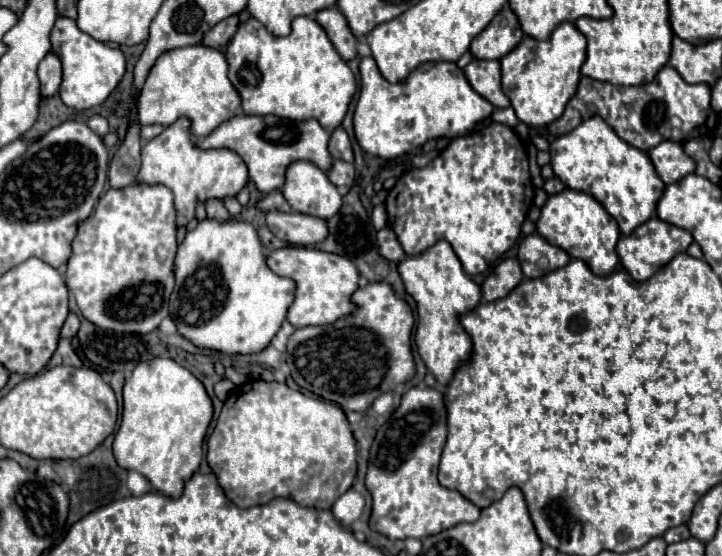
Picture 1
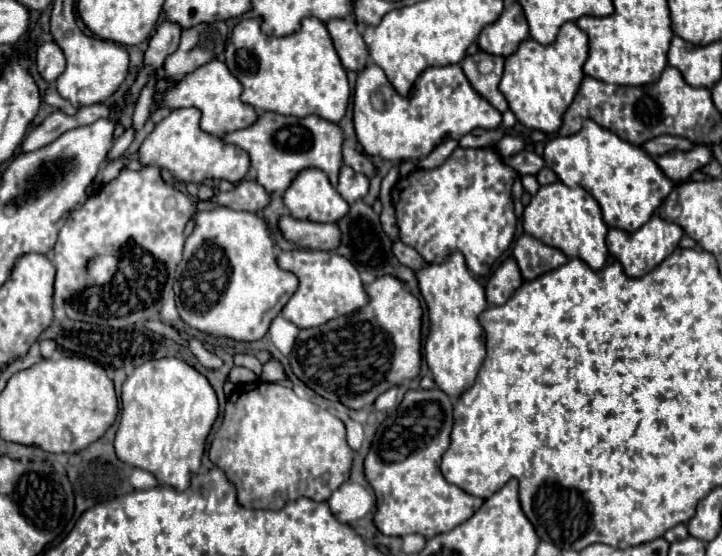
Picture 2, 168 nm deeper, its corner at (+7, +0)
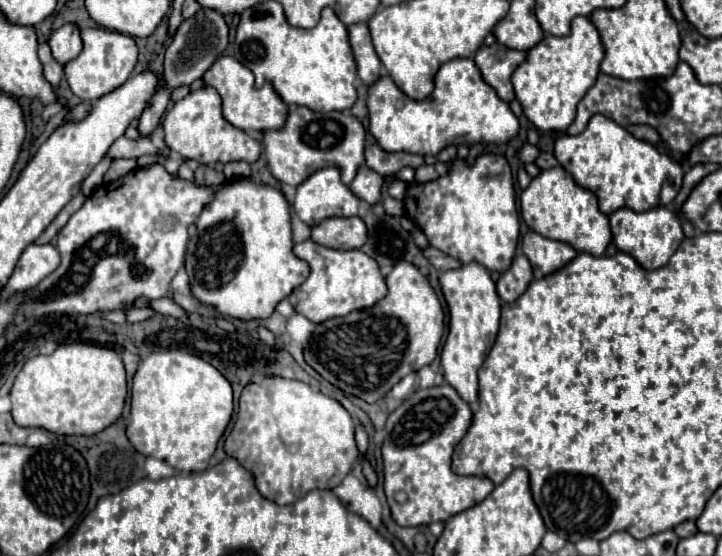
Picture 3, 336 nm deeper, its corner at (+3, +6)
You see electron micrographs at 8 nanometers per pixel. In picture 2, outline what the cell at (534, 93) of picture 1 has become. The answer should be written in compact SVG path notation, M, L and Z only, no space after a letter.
M567 22L561 26L557 40L553 44L539 44L531 38L521 42L519 50L505 60L505 72L499 84L499 90L509 102L515 118L531 128L545 134L555 134L559 124L563 124L563 114L575 98L579 84L583 80L583 64L589 56L589 38L575 24Z

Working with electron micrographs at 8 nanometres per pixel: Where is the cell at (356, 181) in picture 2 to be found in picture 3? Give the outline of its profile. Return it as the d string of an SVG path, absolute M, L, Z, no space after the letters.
M359 166L355 180L349 184L351 192L365 200L367 204L375 204L381 200L381 184L383 184L383 176L375 174L371 168L367 166Z

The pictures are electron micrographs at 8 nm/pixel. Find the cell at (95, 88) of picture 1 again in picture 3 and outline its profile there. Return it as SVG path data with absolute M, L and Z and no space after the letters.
M83 28L81 40L83 52L73 62L65 64L65 78L75 96L79 96L81 100L95 102L101 96L109 94L111 90L119 88L131 76L137 64L137 46L131 36L101 28Z

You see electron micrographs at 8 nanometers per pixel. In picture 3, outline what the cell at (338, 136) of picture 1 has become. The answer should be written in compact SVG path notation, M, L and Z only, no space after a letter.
M373 144L365 148L365 164L375 170L381 176L391 176L397 174L403 166L419 168L423 166L423 156L419 154L409 154L409 152L385 152L381 146Z

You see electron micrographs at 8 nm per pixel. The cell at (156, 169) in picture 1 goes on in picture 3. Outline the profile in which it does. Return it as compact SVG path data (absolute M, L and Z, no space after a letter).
M199 88L189 92L183 100L173 104L163 118L165 144L171 152L181 154L185 160L197 160L201 164L213 166L215 162L249 162L253 164L261 154L261 142L245 134L243 130L231 126L221 116L221 98L213 88Z

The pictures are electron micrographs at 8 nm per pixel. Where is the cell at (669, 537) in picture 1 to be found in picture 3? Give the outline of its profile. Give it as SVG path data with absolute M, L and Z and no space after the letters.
M687 520L687 522L681 522L679 526L673 528L673 532L679 536L679 538L687 538L691 534L697 534L697 526L693 520Z

